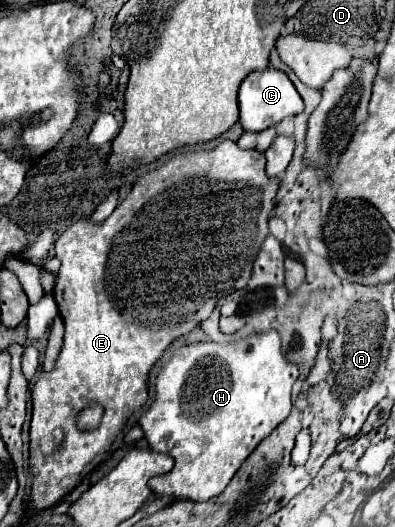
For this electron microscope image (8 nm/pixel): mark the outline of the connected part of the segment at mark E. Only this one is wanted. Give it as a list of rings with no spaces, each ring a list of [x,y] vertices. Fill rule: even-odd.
[[[221,141],[217,147],[213,149],[201,149],[201,151],[187,151],[187,153],[179,153],[175,157],[171,157],[169,161],[165,161],[163,165],[147,171],[145,175],[141,175],[131,191],[127,193],[127,197],[115,207],[115,211],[101,223],[93,223],[89,217],[83,217],[79,221],[75,221],[71,227],[67,227],[67,231],[57,239],[55,243],[55,257],[61,261],[61,269],[57,273],[57,281],[53,287],[53,297],[57,301],[59,313],[63,317],[65,323],[65,343],[63,349],[55,361],[53,371],[49,373],[41,373],[37,383],[31,389],[31,399],[33,399],[33,415],[31,415],[31,457],[29,457],[29,469],[31,469],[31,477],[33,477],[33,487],[31,487],[31,497],[29,497],[29,507],[33,511],[41,511],[47,509],[51,505],[55,505],[65,493],[73,491],[81,479],[97,467],[97,463],[103,459],[103,455],[109,451],[111,443],[115,441],[117,433],[123,429],[127,417],[137,411],[141,405],[147,403],[147,373],[153,367],[153,363],[163,355],[163,351],[167,349],[167,345],[181,337],[187,335],[191,329],[195,329],[203,319],[207,319],[215,305],[217,299],[223,295],[231,295],[237,289],[243,289],[251,277],[251,267],[255,261],[255,255],[259,253],[261,243],[265,241],[265,237],[269,235],[269,227],[267,227],[267,219],[275,207],[275,193],[279,187],[279,179],[267,179],[265,175],[265,155],[249,149],[243,151],[237,147],[235,141]],[[89,403],[99,403],[105,407],[105,415],[103,421],[99,425],[99,429],[95,431],[77,431],[75,427],[75,417],[77,413],[87,407]]]

